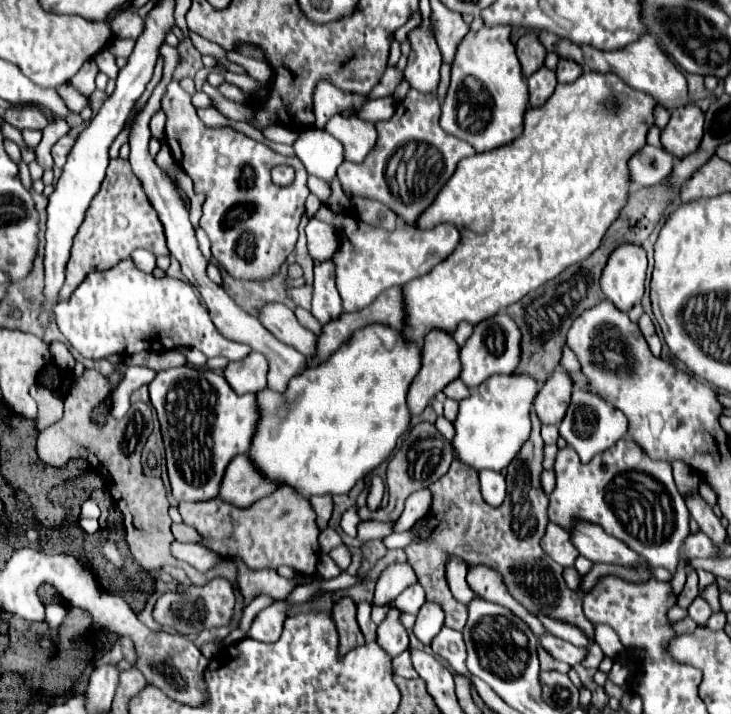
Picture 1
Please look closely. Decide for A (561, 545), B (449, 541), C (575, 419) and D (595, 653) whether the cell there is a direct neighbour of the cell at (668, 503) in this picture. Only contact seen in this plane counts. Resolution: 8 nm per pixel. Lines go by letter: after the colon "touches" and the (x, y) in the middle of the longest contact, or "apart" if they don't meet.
A: touches (560, 527)
B: touches (547, 507)
C: touches (595, 455)
D: apart

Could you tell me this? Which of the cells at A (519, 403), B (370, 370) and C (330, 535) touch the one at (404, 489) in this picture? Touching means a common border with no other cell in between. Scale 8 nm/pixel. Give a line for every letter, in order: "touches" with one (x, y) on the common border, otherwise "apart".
A: touches (453, 451)
B: touches (399, 442)
C: apart

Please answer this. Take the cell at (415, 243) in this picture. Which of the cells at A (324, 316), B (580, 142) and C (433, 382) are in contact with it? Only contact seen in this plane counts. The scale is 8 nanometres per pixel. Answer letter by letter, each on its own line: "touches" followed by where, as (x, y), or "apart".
A: touches (335, 284)
B: touches (448, 256)
C: apart

